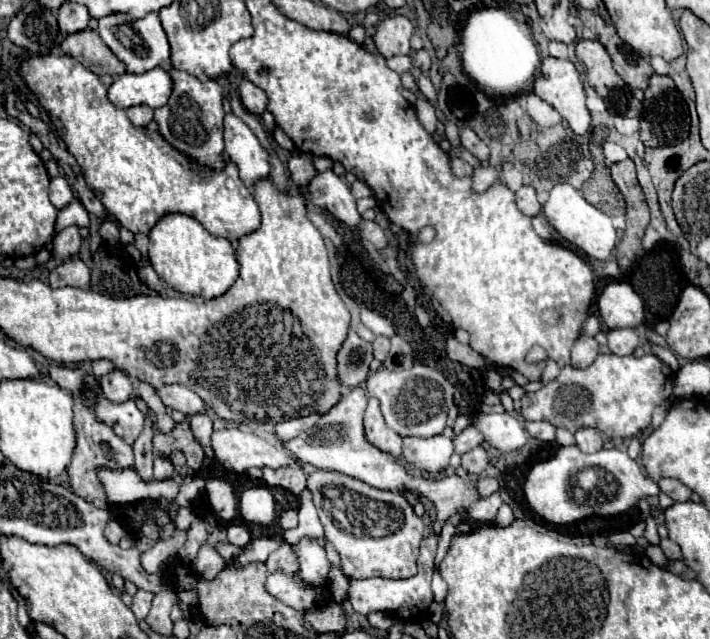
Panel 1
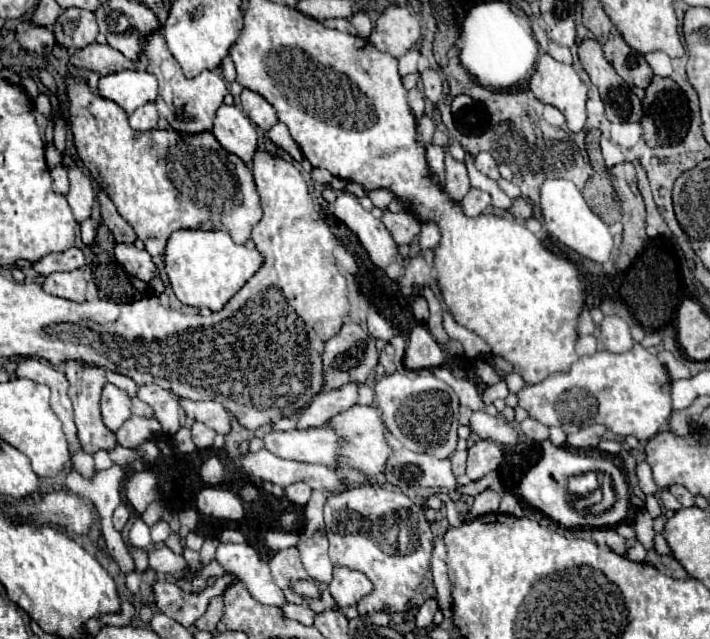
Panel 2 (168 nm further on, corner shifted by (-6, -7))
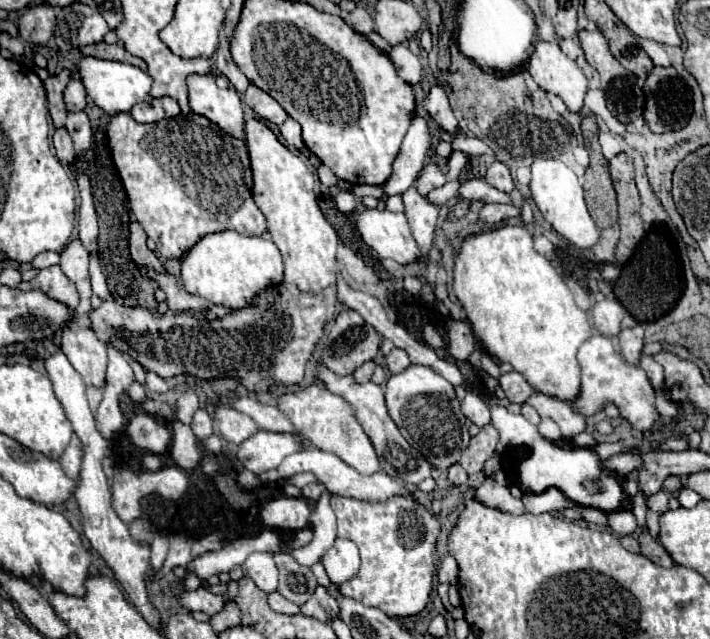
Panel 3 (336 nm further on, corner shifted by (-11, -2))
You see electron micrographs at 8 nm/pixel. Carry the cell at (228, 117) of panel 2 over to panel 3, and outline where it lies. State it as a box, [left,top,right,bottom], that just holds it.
[187,74,245,138]

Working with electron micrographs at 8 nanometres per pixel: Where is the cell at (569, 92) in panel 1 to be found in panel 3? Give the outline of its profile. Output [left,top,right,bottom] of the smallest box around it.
[527,42,587,112]

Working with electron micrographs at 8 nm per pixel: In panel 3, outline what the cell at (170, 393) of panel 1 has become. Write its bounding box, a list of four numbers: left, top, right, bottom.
[215,408,259,444]

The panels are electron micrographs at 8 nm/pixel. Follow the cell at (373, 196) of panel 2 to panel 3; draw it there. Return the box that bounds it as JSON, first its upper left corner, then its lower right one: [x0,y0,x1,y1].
[383,116,431,194]

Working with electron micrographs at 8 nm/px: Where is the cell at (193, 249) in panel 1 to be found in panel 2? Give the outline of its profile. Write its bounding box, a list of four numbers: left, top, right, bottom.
[164,229,262,311]

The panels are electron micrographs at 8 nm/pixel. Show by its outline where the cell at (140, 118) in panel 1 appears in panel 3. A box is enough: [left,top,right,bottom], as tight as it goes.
[131,98,165,124]

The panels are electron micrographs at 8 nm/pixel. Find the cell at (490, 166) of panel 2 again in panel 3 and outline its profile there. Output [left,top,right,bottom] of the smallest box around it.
[485,162,515,194]

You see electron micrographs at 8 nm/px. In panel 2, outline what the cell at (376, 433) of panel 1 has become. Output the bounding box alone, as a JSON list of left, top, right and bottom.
[328,405,392,477]

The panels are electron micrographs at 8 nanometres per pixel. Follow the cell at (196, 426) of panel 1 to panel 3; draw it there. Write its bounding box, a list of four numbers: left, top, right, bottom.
[191,408,213,440]

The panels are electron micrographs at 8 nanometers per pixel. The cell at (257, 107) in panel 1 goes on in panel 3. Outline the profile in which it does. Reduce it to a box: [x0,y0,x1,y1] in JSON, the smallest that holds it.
[245,86,287,126]

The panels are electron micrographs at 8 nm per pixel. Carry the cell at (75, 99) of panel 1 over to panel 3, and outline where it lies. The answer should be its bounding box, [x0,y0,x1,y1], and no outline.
[107,114,267,260]

